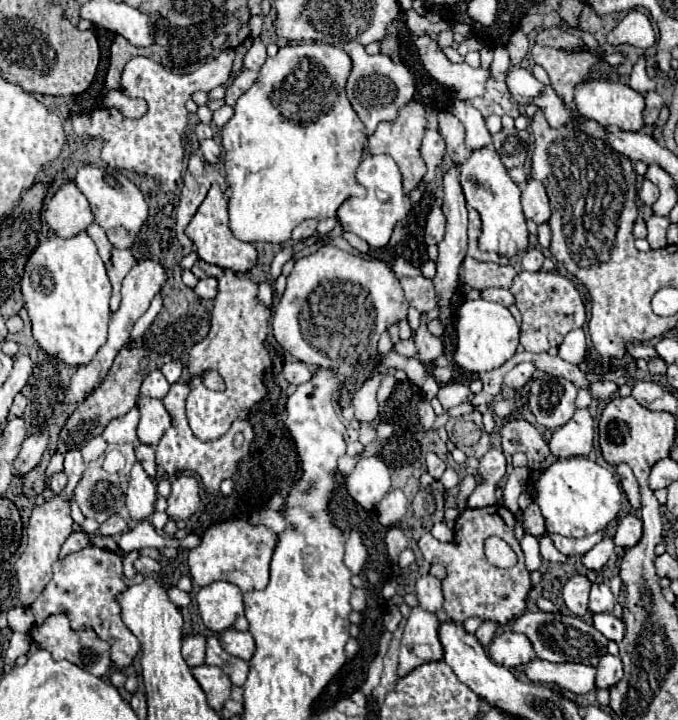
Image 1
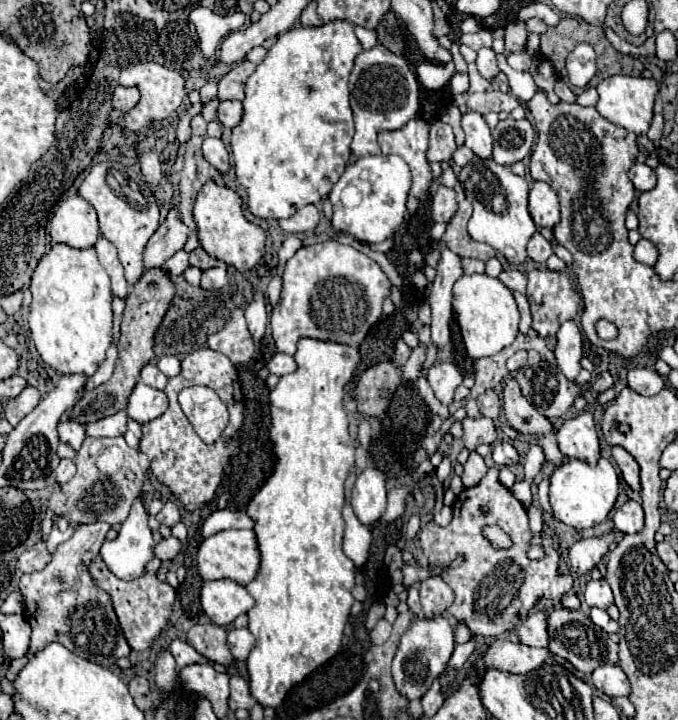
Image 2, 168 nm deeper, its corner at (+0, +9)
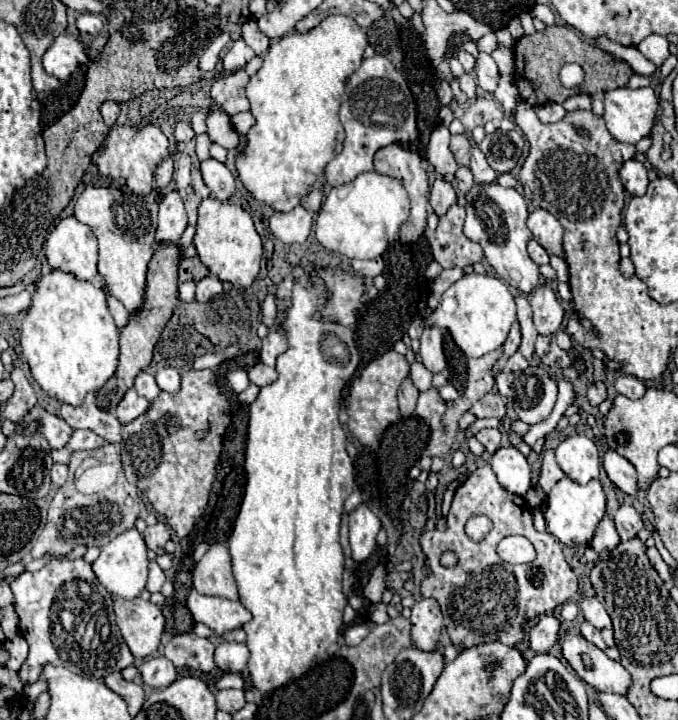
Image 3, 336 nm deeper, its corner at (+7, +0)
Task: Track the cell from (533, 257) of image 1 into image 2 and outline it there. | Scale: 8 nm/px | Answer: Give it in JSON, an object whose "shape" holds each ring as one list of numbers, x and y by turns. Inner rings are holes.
{"shape":[[535,233,535,235,531,237,531,241,527,243,527,255,529,255,529,259,533,259,535,263,545,263,545,261,549,259,549,255,553,255,551,243,549,243,545,237,541,237,541,233]]}

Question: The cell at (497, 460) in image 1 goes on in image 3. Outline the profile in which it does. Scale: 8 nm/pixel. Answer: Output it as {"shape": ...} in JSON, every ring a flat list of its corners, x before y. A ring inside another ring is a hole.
{"shape":[[514,446,498,448,492,454,490,466,498,478,498,482,512,494,526,496,530,482,532,482,532,466,528,464,526,456,516,450]]}

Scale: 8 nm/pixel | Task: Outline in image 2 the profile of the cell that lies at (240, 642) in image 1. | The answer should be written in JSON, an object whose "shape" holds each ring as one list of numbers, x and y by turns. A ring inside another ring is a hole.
{"shape":[[235,627,229,629,227,643,229,643,229,649,237,661,245,661,247,655,251,653,251,649,255,647,255,639,249,629,235,629]]}

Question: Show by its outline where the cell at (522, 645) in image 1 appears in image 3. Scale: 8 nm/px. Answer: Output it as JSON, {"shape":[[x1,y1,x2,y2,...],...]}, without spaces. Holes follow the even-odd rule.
{"shape":[[542,616,540,622,530,630,530,648,534,652,548,652,560,640,562,622,556,616]]}

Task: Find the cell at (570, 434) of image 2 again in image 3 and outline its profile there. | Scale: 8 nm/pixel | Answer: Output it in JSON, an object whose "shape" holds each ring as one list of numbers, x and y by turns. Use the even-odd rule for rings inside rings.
{"shape":[[568,436,556,448,556,462,562,472,578,484,588,484,598,478,600,458,594,440,588,436]]}

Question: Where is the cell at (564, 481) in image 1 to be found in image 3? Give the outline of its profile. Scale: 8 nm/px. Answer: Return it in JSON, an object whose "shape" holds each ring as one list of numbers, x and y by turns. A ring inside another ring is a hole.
{"shape":[[562,478,548,494,548,506,544,512,548,532,554,534,562,544,570,548,584,546,594,538,596,526,604,516,604,508,606,508,606,496,604,496,600,480,592,480,586,486,580,486,572,482,570,478]]}

